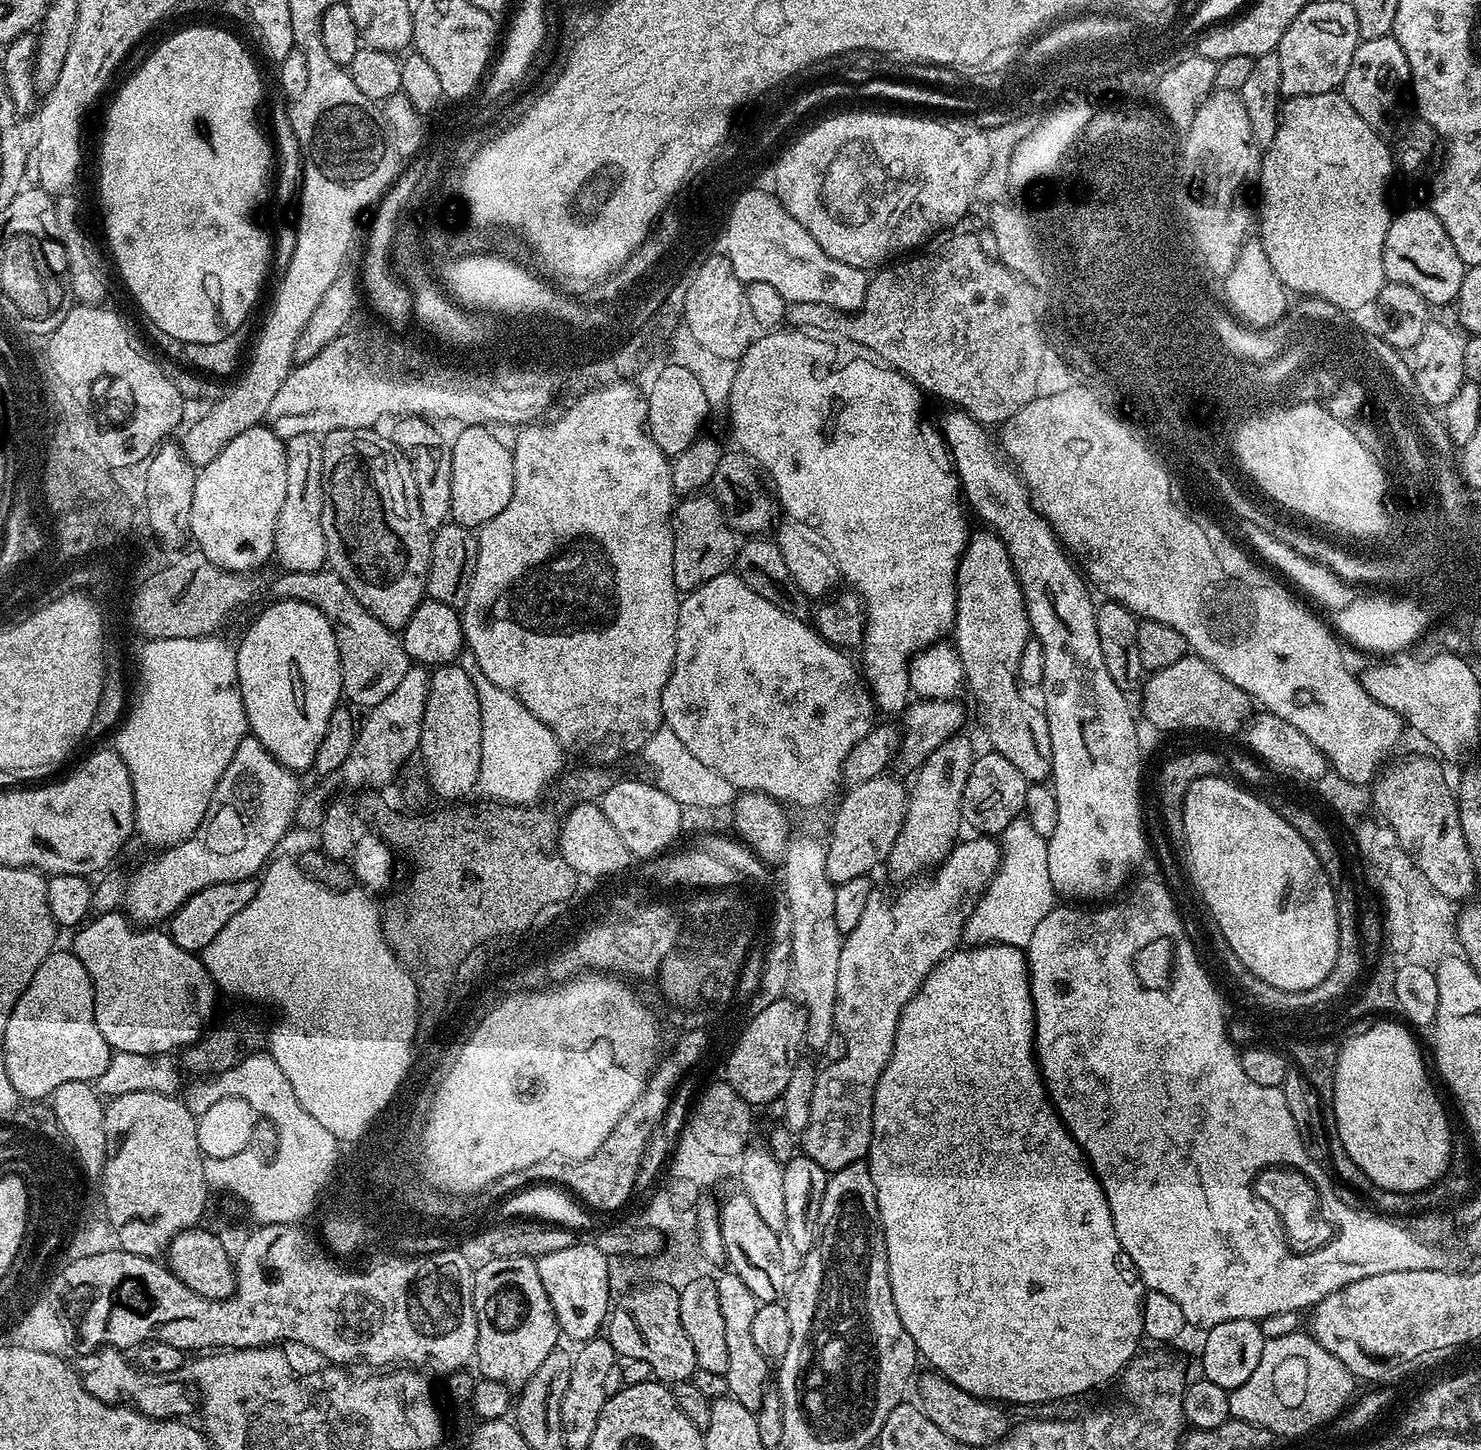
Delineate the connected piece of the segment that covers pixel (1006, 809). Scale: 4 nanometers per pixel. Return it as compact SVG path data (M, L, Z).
M985 750L981 756L979 753L973 759L972 769L966 778L966 790L962 790L961 821L967 827L969 824L976 834L1003 834L1010 822L1017 820L1024 812L1029 785L1023 774L1014 770L1014 766L1010 766L1002 754L991 750Z

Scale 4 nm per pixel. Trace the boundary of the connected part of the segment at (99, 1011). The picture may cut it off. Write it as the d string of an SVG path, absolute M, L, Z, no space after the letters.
M123 911L102 912L92 919L75 933L77 936L73 938L70 950L78 962L86 966L86 974L90 974L94 1018L109 1046L117 1052L162 1056L175 1053L175 1048L183 1050L201 1039L209 1027L208 1019L216 1008L218 995L215 982L204 969L203 959L197 953L182 950L167 931L137 926Z

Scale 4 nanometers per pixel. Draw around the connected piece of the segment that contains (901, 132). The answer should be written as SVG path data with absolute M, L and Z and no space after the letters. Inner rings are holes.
M840 112L837 116L826 117L825 120L817 119L811 133L812 136L804 136L800 139L800 144L795 144L793 153L785 154L784 160L778 161L778 169L772 172L772 186L778 190L779 197L784 199L785 204L791 206L795 214L800 216L802 226L810 230L810 238L814 238L814 242L818 242L818 246L822 246L822 250L826 250L830 258L838 258L838 262L846 262L846 266L865 270L883 265L892 258L887 256L892 256L895 252L907 253L909 250L919 249L923 240L930 239L935 232L943 233L948 230L943 228L958 223L967 214L968 207L974 204L972 196L976 175L978 170L984 169L987 159L980 130L963 132L960 128L951 128L940 120L927 120L924 116L899 116L896 112Z

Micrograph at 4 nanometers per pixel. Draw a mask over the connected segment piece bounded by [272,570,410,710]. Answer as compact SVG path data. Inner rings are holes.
M310 570L281 571L280 577L272 584L273 597L276 600L297 600L306 602L322 614L330 622L334 630L334 638L340 655L340 687L342 696L349 705L357 704L363 710L369 710L385 701L395 689L398 682L405 677L410 661L404 641L393 629L387 628L354 594L350 594L350 586L338 578L331 570L311 572Z

